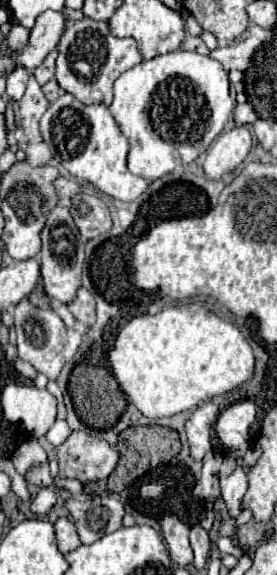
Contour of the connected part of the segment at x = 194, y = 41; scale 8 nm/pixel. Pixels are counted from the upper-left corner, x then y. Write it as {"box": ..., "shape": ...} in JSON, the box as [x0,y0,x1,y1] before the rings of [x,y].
{"box":[180,36,210,54],"shape":[[[186,36],[186,42],[182,42],[182,46],[180,46],[182,50],[192,50],[192,52],[198,52],[198,54],[210,54],[210,50],[206,48],[206,44],[202,42],[202,38],[198,38],[198,36]]]}

